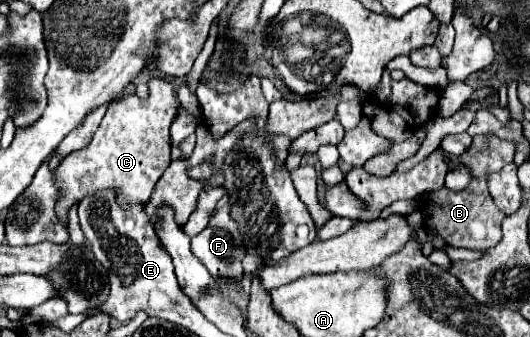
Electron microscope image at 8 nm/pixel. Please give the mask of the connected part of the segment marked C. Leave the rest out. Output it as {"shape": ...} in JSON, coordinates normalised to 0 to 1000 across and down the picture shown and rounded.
{"shape":[[[311,234],[281,240],[281,288],[225,288],[213,300],[175,401],[175,418],[130,454],[104,513],[104,537],[111,549],[111,602],[108,638],[119,662],[126,662],[130,608],[153,596],[157,579],[175,573],[179,561],[209,555],[225,573],[225,602],[232,596],[262,596],[277,602],[300,525],[323,484],[323,418],[319,377],[334,347],[338,300],[330,288],[330,258]]]}

